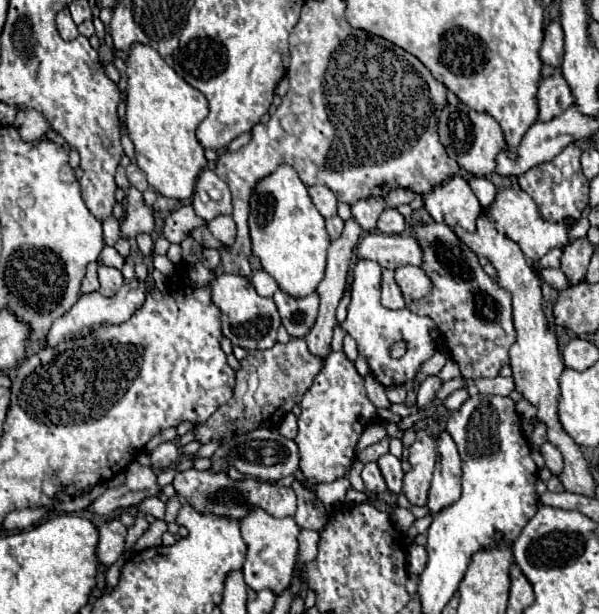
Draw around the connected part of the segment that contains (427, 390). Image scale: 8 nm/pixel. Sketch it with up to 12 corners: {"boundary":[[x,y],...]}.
{"boundary":[[437,375],[427,377],[417,391],[417,409],[427,409],[441,387]]}

